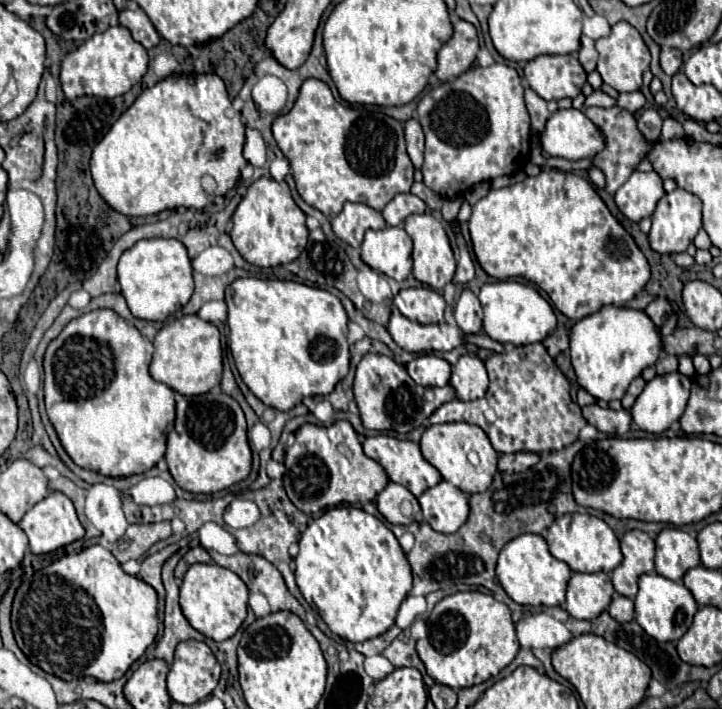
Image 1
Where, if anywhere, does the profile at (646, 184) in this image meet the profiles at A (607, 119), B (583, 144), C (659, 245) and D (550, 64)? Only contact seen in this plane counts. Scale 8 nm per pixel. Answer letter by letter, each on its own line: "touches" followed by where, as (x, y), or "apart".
A: touches (623, 182)
B: apart
C: touches (656, 205)
D: apart

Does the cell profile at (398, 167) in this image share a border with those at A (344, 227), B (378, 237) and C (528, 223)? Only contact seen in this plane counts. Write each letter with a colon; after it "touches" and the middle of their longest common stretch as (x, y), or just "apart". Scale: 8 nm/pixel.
A: touches (356, 202)
B: apart
C: apart

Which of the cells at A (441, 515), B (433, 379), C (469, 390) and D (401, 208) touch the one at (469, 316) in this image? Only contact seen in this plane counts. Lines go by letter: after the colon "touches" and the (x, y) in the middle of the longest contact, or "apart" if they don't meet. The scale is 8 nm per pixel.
A: apart
B: apart
C: apart
D: apart

